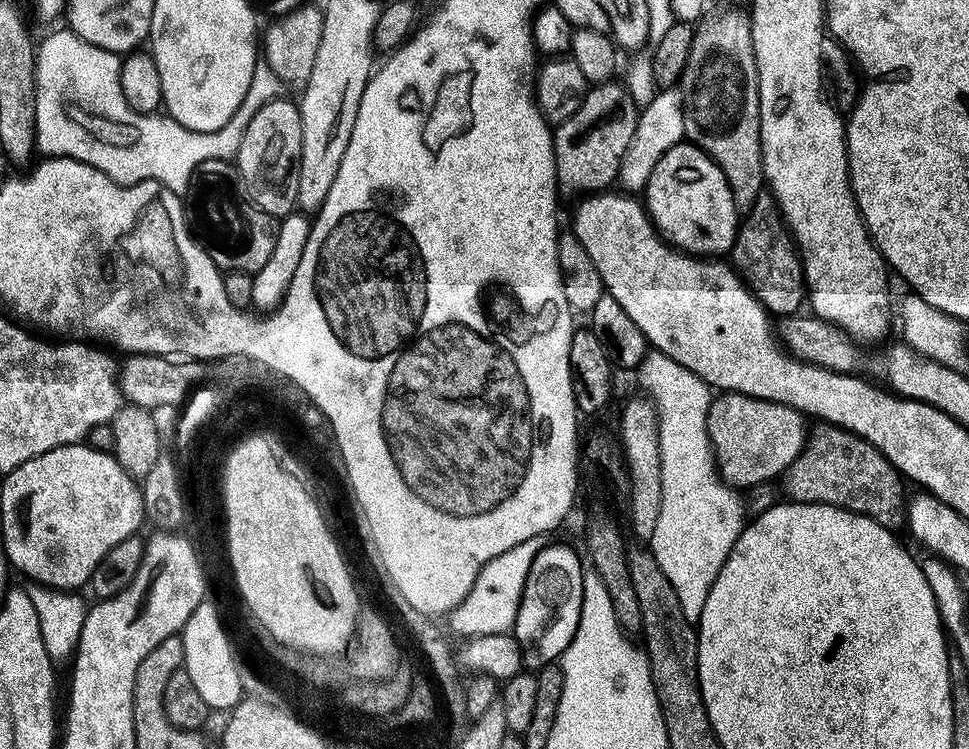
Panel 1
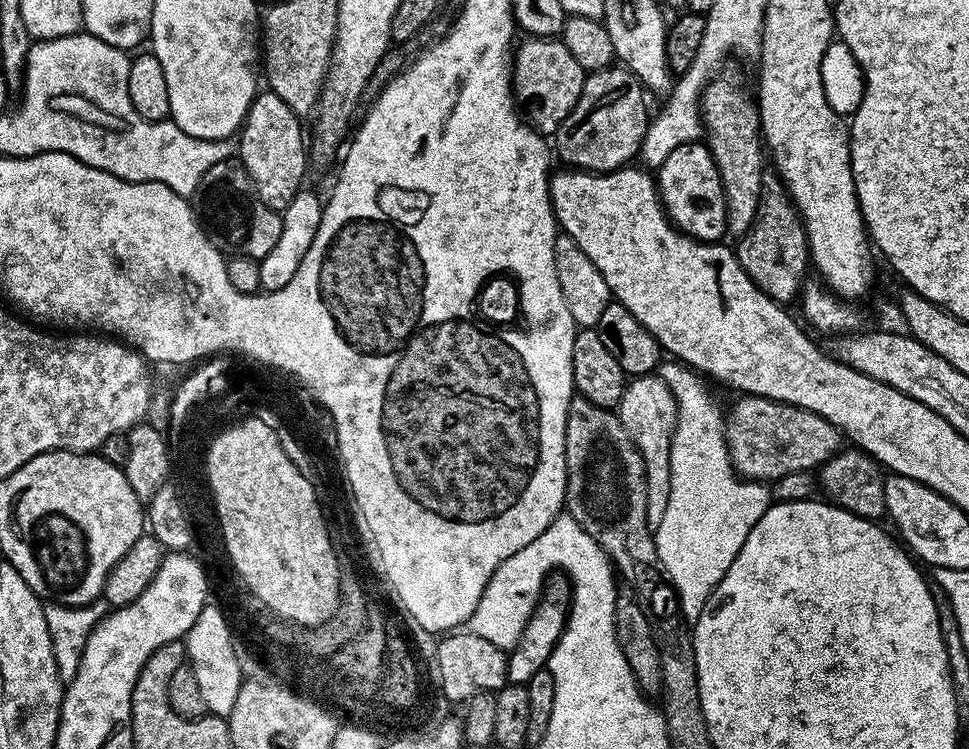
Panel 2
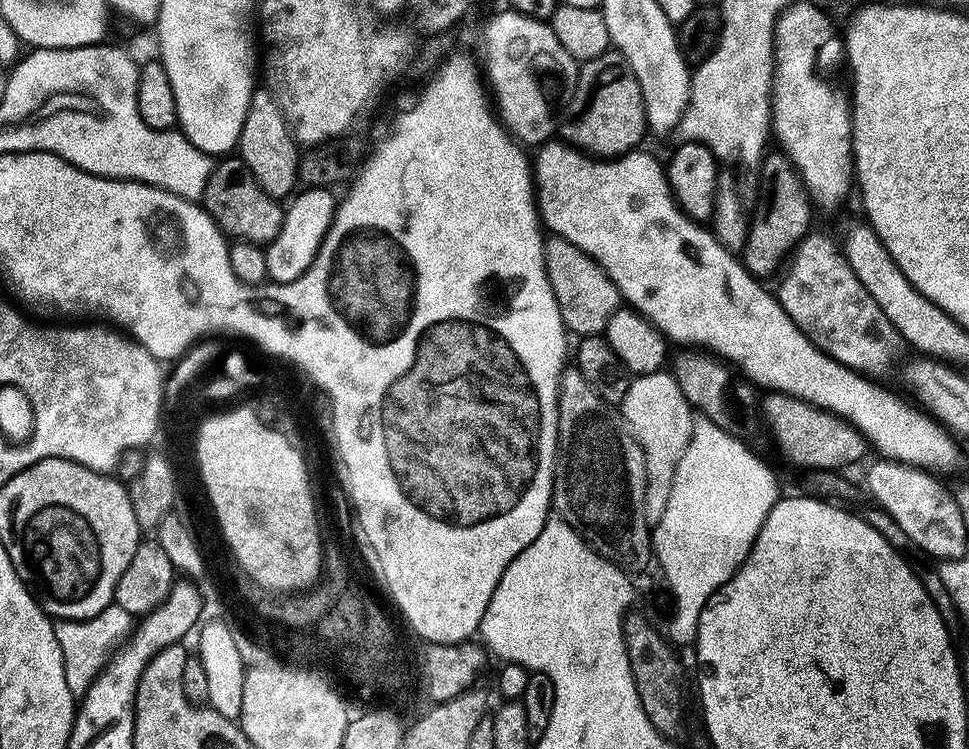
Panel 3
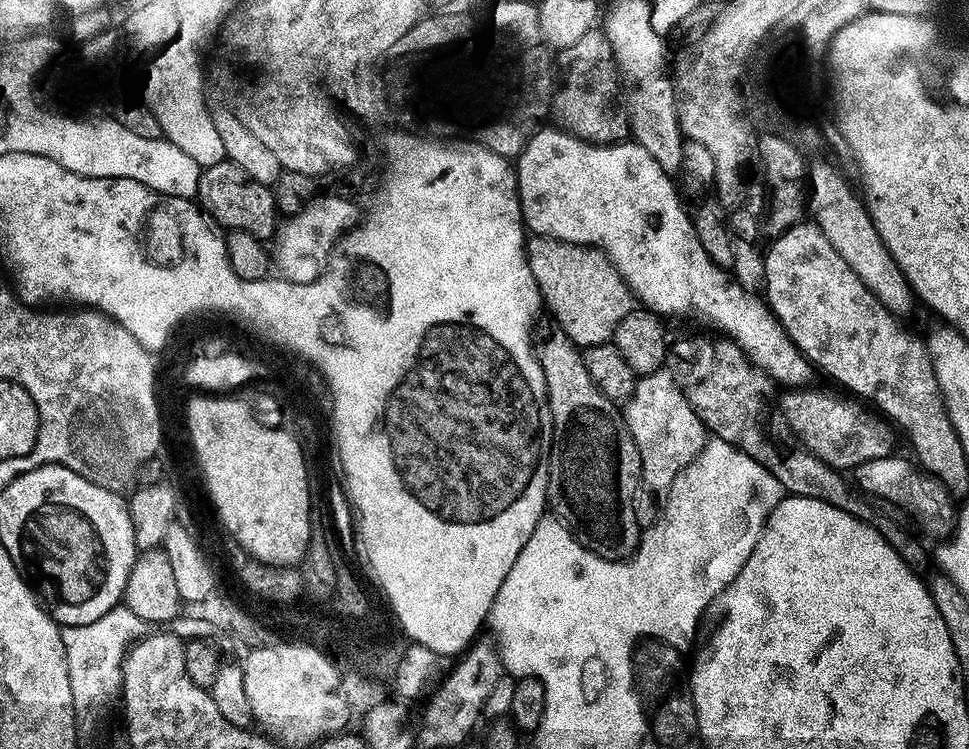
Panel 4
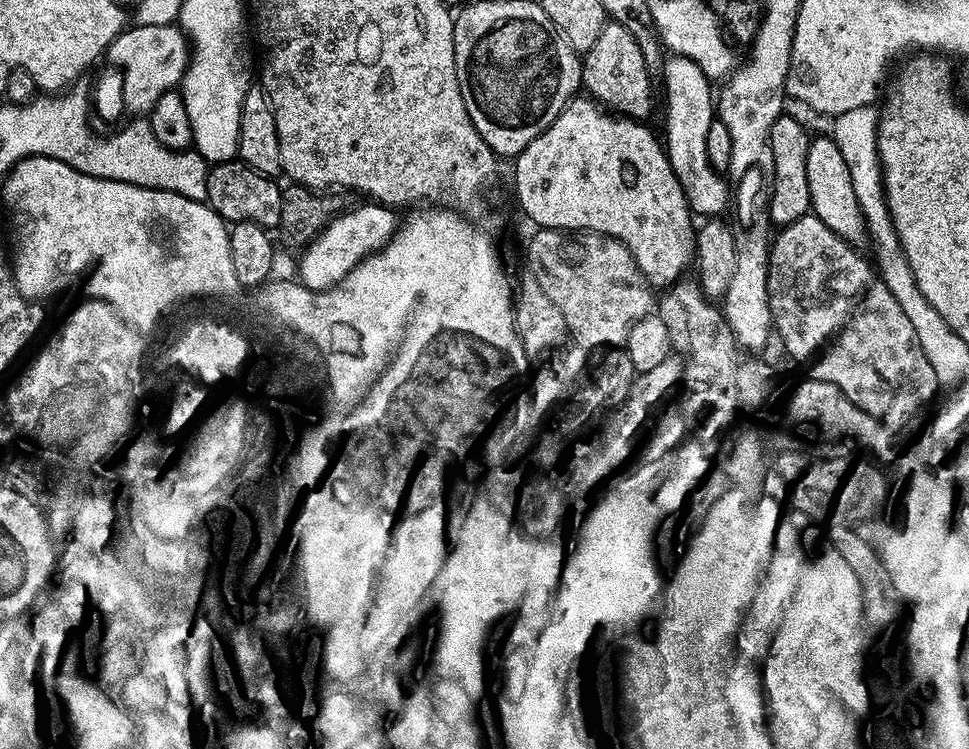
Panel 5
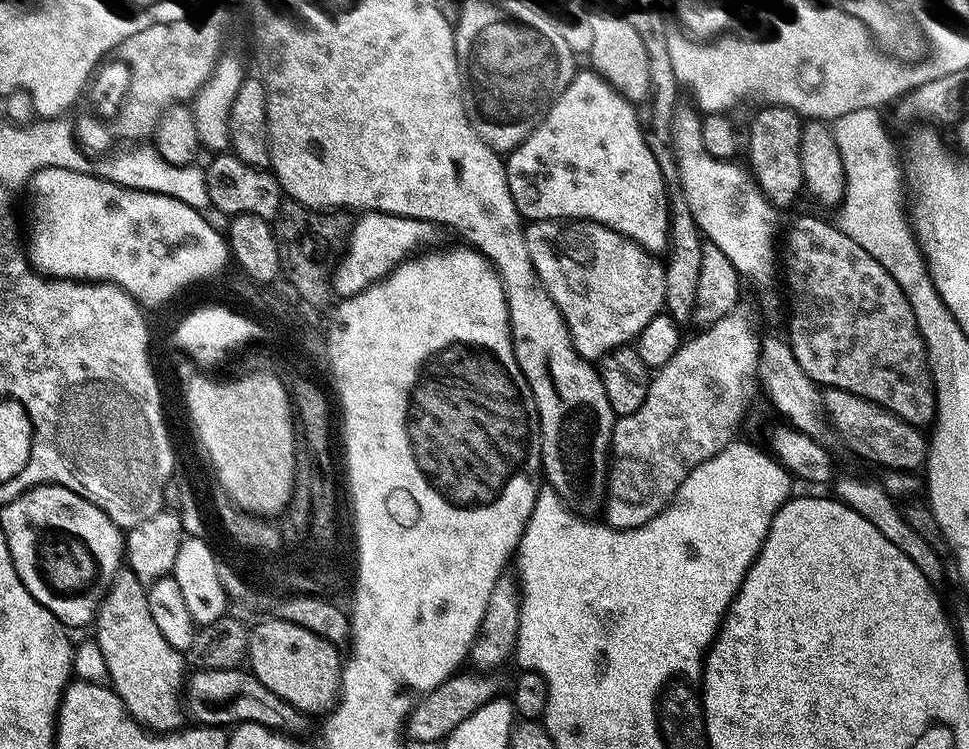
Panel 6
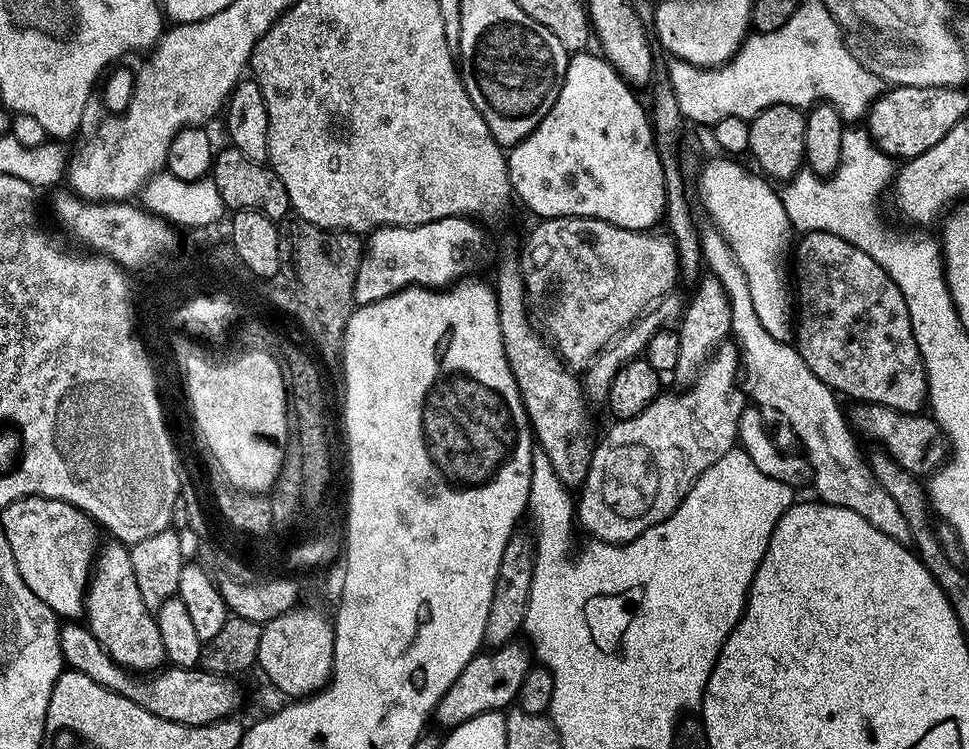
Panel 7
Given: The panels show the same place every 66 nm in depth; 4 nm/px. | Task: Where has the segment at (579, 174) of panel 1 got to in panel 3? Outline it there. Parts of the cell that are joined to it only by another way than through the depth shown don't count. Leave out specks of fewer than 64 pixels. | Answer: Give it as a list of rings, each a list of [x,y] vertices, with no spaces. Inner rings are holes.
[[[605,54],[593,60],[585,60],[579,65],[572,103],[568,105],[566,115],[558,125],[558,136],[563,143],[578,148],[593,158],[615,158],[639,149],[643,145],[640,143],[644,140],[644,134],[649,131],[638,79],[624,59],[611,60],[610,57],[611,55]]]

